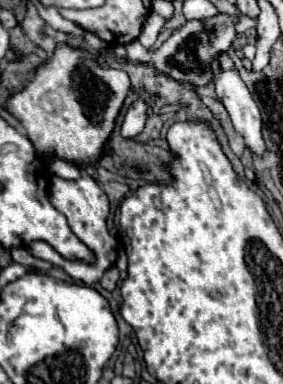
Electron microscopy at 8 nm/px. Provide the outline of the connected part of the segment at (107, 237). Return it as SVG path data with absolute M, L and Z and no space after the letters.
M83 174L79 180L63 180L59 176L53 176L51 178L51 186L49 186L49 202L61 212L65 214L65 218L69 220L69 226L71 230L75 232L75 236L85 242L97 256L95 264L83 264L83 262L67 262L63 260L63 256L59 256L47 242L31 242L27 244L27 250L35 256L35 258L41 258L41 260L47 260L59 268L63 268L73 280L81 282L81 284L87 284L87 286L93 286L95 282L101 280L101 276L105 274L105 270L109 270L113 264L115 264L115 258L117 258L117 242L115 238L109 234L107 230L107 216L109 216L109 200L105 196L105 192L99 188L99 184L89 176L89 174Z

